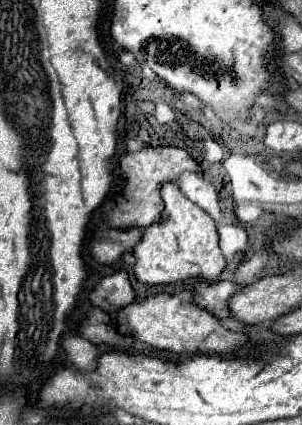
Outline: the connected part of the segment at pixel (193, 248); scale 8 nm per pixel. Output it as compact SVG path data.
M165 183L161 187L161 197L165 203L161 219L151 227L143 227L143 237L133 247L133 257L137 259L133 267L135 277L147 285L177 283L191 277L217 281L225 267L225 259L219 249L219 235L213 219L193 205L193 201L189 201L175 183Z

